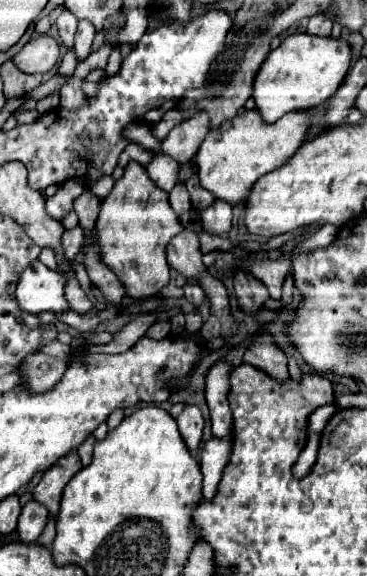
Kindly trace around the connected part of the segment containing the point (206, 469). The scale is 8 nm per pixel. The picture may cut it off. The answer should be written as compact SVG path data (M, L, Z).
M231 436L225 438L211 438L205 444L205 450L201 454L201 470L203 470L203 498L211 500L217 492L221 474L227 466L227 456L231 456Z

